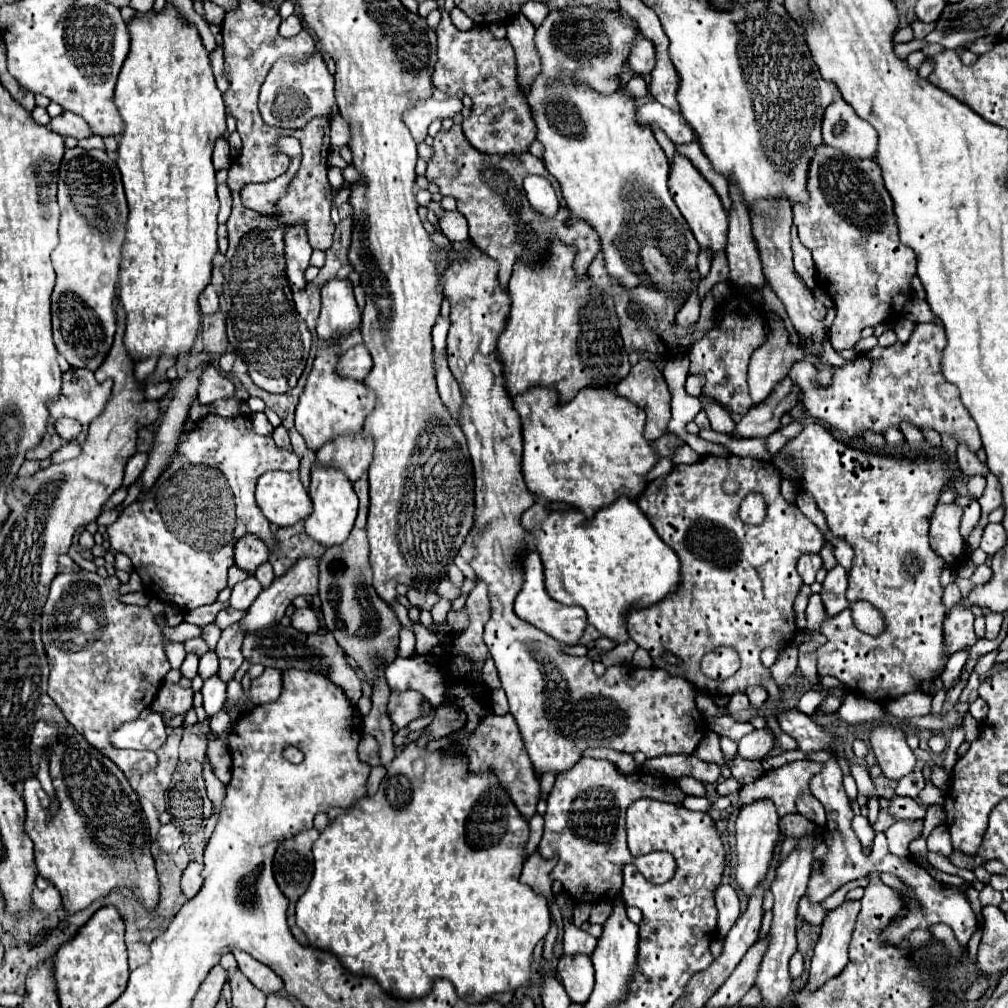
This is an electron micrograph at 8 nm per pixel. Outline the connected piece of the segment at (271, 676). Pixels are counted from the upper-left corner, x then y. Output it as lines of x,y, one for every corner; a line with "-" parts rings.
266,668
260,678
252,680
250,698
252,698
254,704
268,704
268,702
278,700
280,690
282,690
282,676
280,676
280,670

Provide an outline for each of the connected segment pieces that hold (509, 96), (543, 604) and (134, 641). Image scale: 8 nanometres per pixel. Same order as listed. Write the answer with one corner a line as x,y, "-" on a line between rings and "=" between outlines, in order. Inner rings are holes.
442,12
442,20
436,28
438,34
438,62
434,66
434,86
442,92
456,92
464,90
472,98
472,114
462,122
462,132
466,140
478,148
482,154
524,154
528,152
532,140
536,140
536,124
530,118
530,106
522,92
516,86
516,60
514,50
508,40
494,40
486,28
472,28
468,32
458,30
448,12
=
526,548
522,554
522,572
524,572
524,586
516,596
514,602
514,612
518,618
522,618
524,622
544,630
546,634
550,634
552,638
556,638
562,644
578,644
578,638
582,636
584,628
586,628
586,612
578,606
564,606
558,604
554,598
548,596
546,588
544,588
544,566
542,560
538,556
538,552
534,548
=
60,572
58,578
54,578
42,610
42,640
50,664
48,696
58,704
66,720
86,738
86,742
90,742
90,746
94,746
100,754
106,754
126,776
130,776
132,772
138,772
142,776
156,766
156,754
114,748
110,742
110,734
114,734
114,730
122,722
136,720
140,712
152,704
164,682
164,676
170,672
164,644
196,638
202,634
202,628
188,622
180,622
178,626
168,626
164,622
160,626
148,608
124,604
120,600
120,586
122,582
116,576
102,578
96,572
-
76,586
82,588
82,592
74,592

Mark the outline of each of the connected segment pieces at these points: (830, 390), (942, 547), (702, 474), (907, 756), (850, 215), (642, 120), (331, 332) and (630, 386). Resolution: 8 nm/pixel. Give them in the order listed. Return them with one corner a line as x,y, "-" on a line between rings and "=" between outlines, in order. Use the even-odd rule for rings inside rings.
918,324
908,342
904,344
896,342
888,348
874,346
872,350
858,354
854,360
846,360
842,368
832,368
832,382
826,386
816,384
818,368
808,362
796,362
788,376
802,392
800,394
802,410
816,420
826,422
836,432
846,434
850,440
860,440
864,436
864,430
884,434
884,430
888,430
890,426
898,428
902,422
908,422
920,430
924,426
924,428
936,430
938,434
948,434
958,444
966,444
968,450
976,454
982,448
976,424
966,412
966,408
962,406
956,386
950,386
940,372
940,354
944,346
946,346
946,334
940,324
=
938,504
930,518
930,546
950,568
958,568
966,560
966,544
958,532
960,518
962,508
956,504
=
704,456
696,464
680,464
668,478
652,480
646,486
644,494
638,498
640,510
646,514
658,536
678,554
682,582
678,586
678,592
664,598
662,602
650,608
632,610
626,620
626,626
630,638
650,652
656,666
660,664
660,656
664,650
670,650
672,654
682,658
682,666
662,664
668,674
696,678
696,664
700,662
700,658
718,646
728,646
738,652
740,668
734,676
718,682
714,694
734,696
736,692
746,692
748,686
764,686
766,680
772,680
770,668
762,664
760,654
766,648
772,648
782,654
784,648
794,640
796,622
792,604
802,586
802,578
796,572
796,564
802,554
818,552
824,546
824,536
820,534
820,530
794,504
782,498
780,480
782,478
778,470
768,460
752,460
738,456
-
726,478
736,480
740,484
740,490
736,494
724,492
722,482
-
748,492
760,492
768,506
766,520
758,526
746,526
738,518
738,506
=
896,726
874,728
870,734
870,744
886,778
900,780
914,772
916,756
906,744
904,732
900,728
=
820,146
818,152
814,154
814,160
810,164
808,170
808,190
810,190
810,202
808,204
796,204
794,206
794,224
798,228
798,236
800,242
812,252
814,264
816,264
816,272
818,272
818,280
826,280
826,292
828,296
832,296
834,306
836,306
836,318
834,324
830,328
830,342
834,346
834,350
844,350
844,348
852,348
852,344
860,338
860,330
866,326
878,326
882,322
888,322
894,312
902,312
906,300
912,296
912,278
916,276
916,258
914,252
908,246
902,246
898,240
898,224
896,224
896,214
894,214
894,204
892,198
884,186
882,180
882,170
878,168
876,160
852,160
848,156
838,156
838,150
830,148
830,146
=
648,100
636,108
636,122
642,126
658,126
674,144
688,144
694,140
694,132
684,118
656,100
=
332,278
322,288
322,312
318,316
318,338
346,338
360,328
360,310
356,306
348,280
=
638,360
626,378
616,386
616,394
644,408
648,422
644,428
646,440
658,440
670,422
670,390
662,372
650,360

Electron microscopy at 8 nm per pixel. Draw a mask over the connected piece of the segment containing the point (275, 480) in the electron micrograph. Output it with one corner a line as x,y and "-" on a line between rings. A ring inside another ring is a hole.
272,470
258,478
256,502
278,528
292,526
312,512
312,500
298,474
282,470

